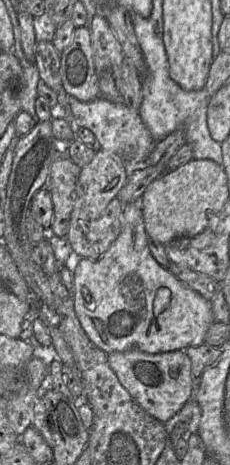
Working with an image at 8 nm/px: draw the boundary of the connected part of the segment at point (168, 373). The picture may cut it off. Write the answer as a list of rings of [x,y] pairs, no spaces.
[[[131,350],[108,354],[111,369],[121,385],[151,416],[165,423],[175,416],[193,396],[195,378],[185,350],[149,354]]]

